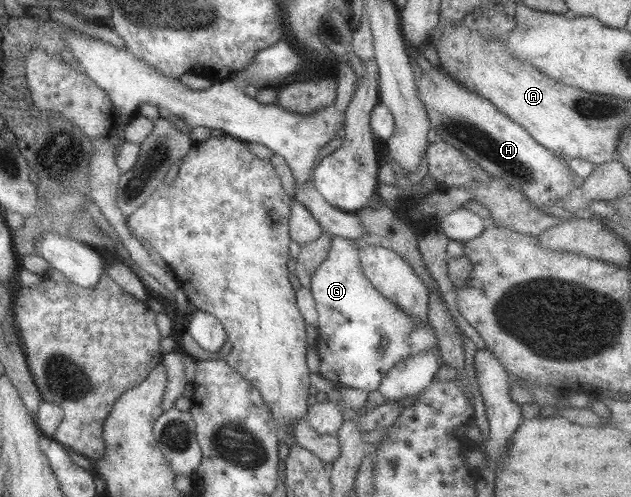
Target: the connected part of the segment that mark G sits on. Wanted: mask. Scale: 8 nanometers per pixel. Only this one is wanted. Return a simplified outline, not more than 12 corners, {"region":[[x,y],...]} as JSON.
{"region":[[334,236],[311,277],[318,374],[377,390],[397,361],[438,347],[369,284]]}

